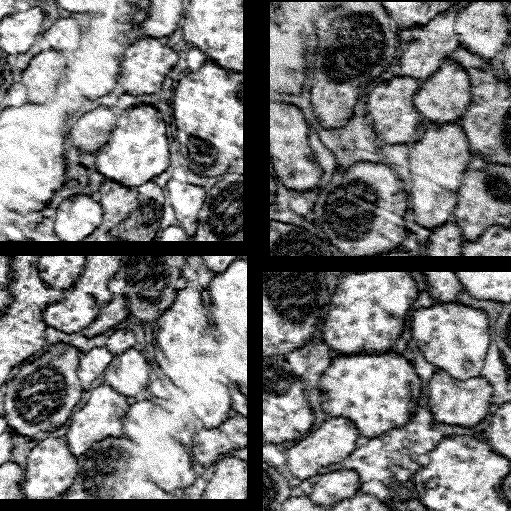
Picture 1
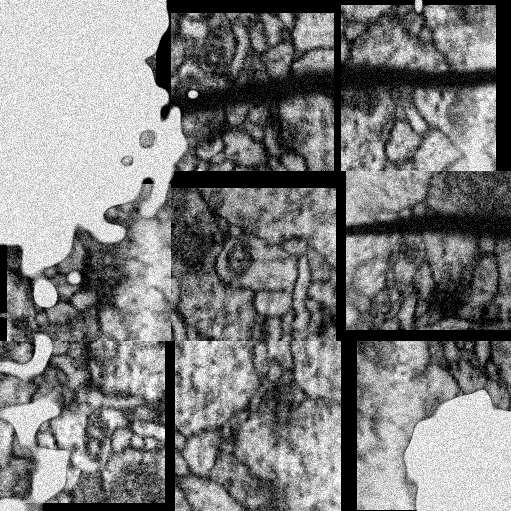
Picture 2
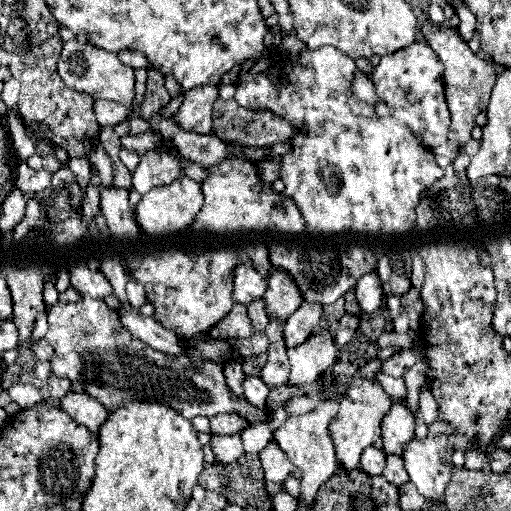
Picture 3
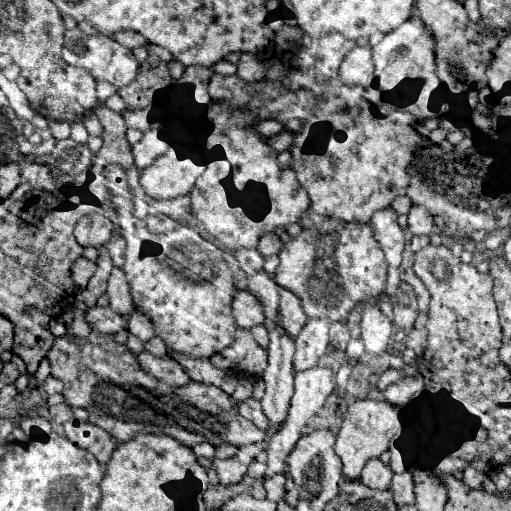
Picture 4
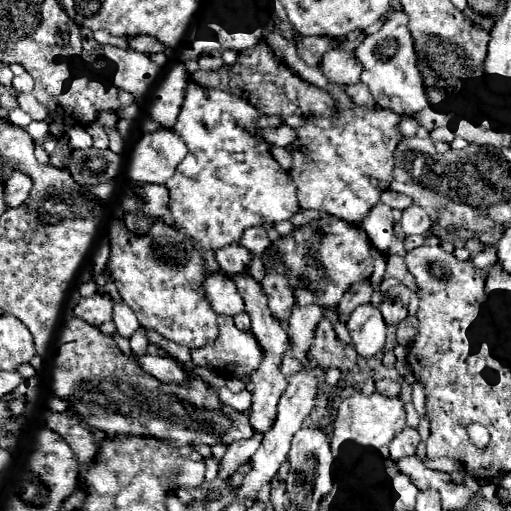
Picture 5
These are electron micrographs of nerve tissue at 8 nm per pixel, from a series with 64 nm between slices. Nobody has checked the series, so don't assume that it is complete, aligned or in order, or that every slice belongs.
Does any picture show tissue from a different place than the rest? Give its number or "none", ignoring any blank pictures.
1

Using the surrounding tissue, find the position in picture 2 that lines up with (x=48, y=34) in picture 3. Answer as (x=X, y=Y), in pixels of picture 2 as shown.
(x=212, y=233)

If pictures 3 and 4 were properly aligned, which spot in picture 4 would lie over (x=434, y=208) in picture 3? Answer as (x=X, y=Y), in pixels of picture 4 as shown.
(x=431, y=177)

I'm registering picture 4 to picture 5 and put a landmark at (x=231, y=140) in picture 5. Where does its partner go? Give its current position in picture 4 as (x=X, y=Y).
(x=251, y=148)

